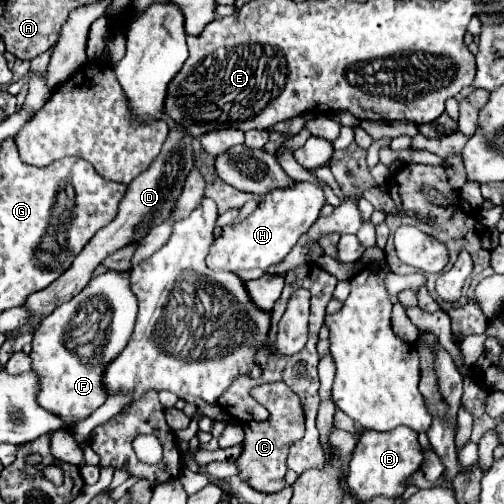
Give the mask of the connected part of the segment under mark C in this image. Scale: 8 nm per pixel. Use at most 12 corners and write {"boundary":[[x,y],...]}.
{"boundary":[[284,382],[252,388],[270,412],[244,426],[240,478],[260,492],[286,486],[288,448],[304,408]]}

